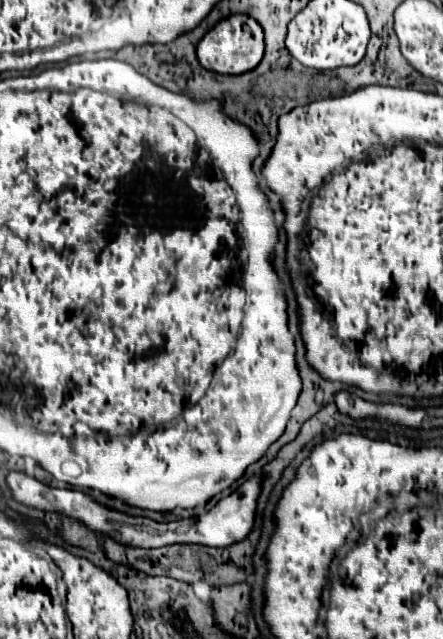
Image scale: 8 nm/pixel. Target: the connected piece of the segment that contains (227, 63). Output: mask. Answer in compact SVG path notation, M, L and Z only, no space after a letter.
M234 14L224 20L220 20L196 46L198 62L212 72L218 74L244 74L254 70L262 56L264 56L264 32L260 24L246 16L246 14Z

